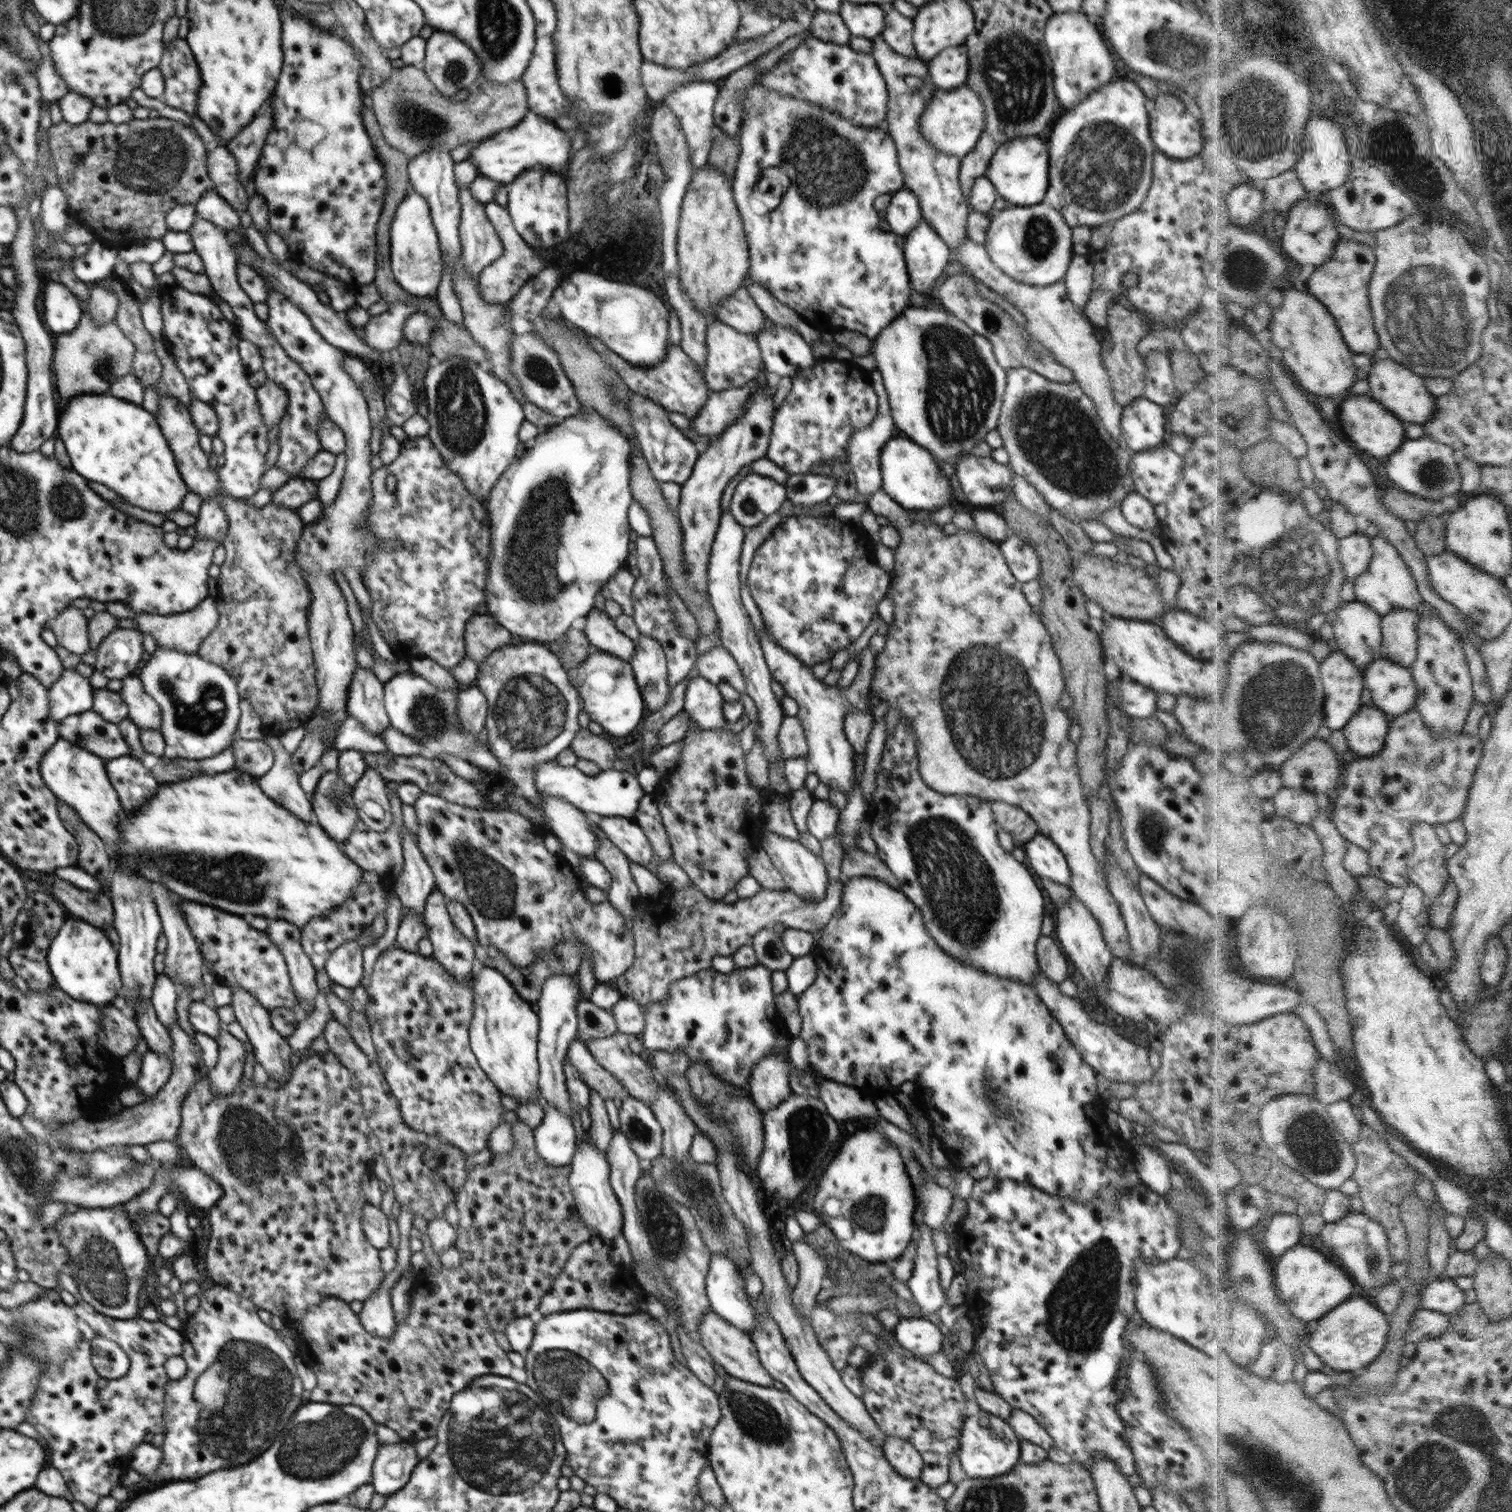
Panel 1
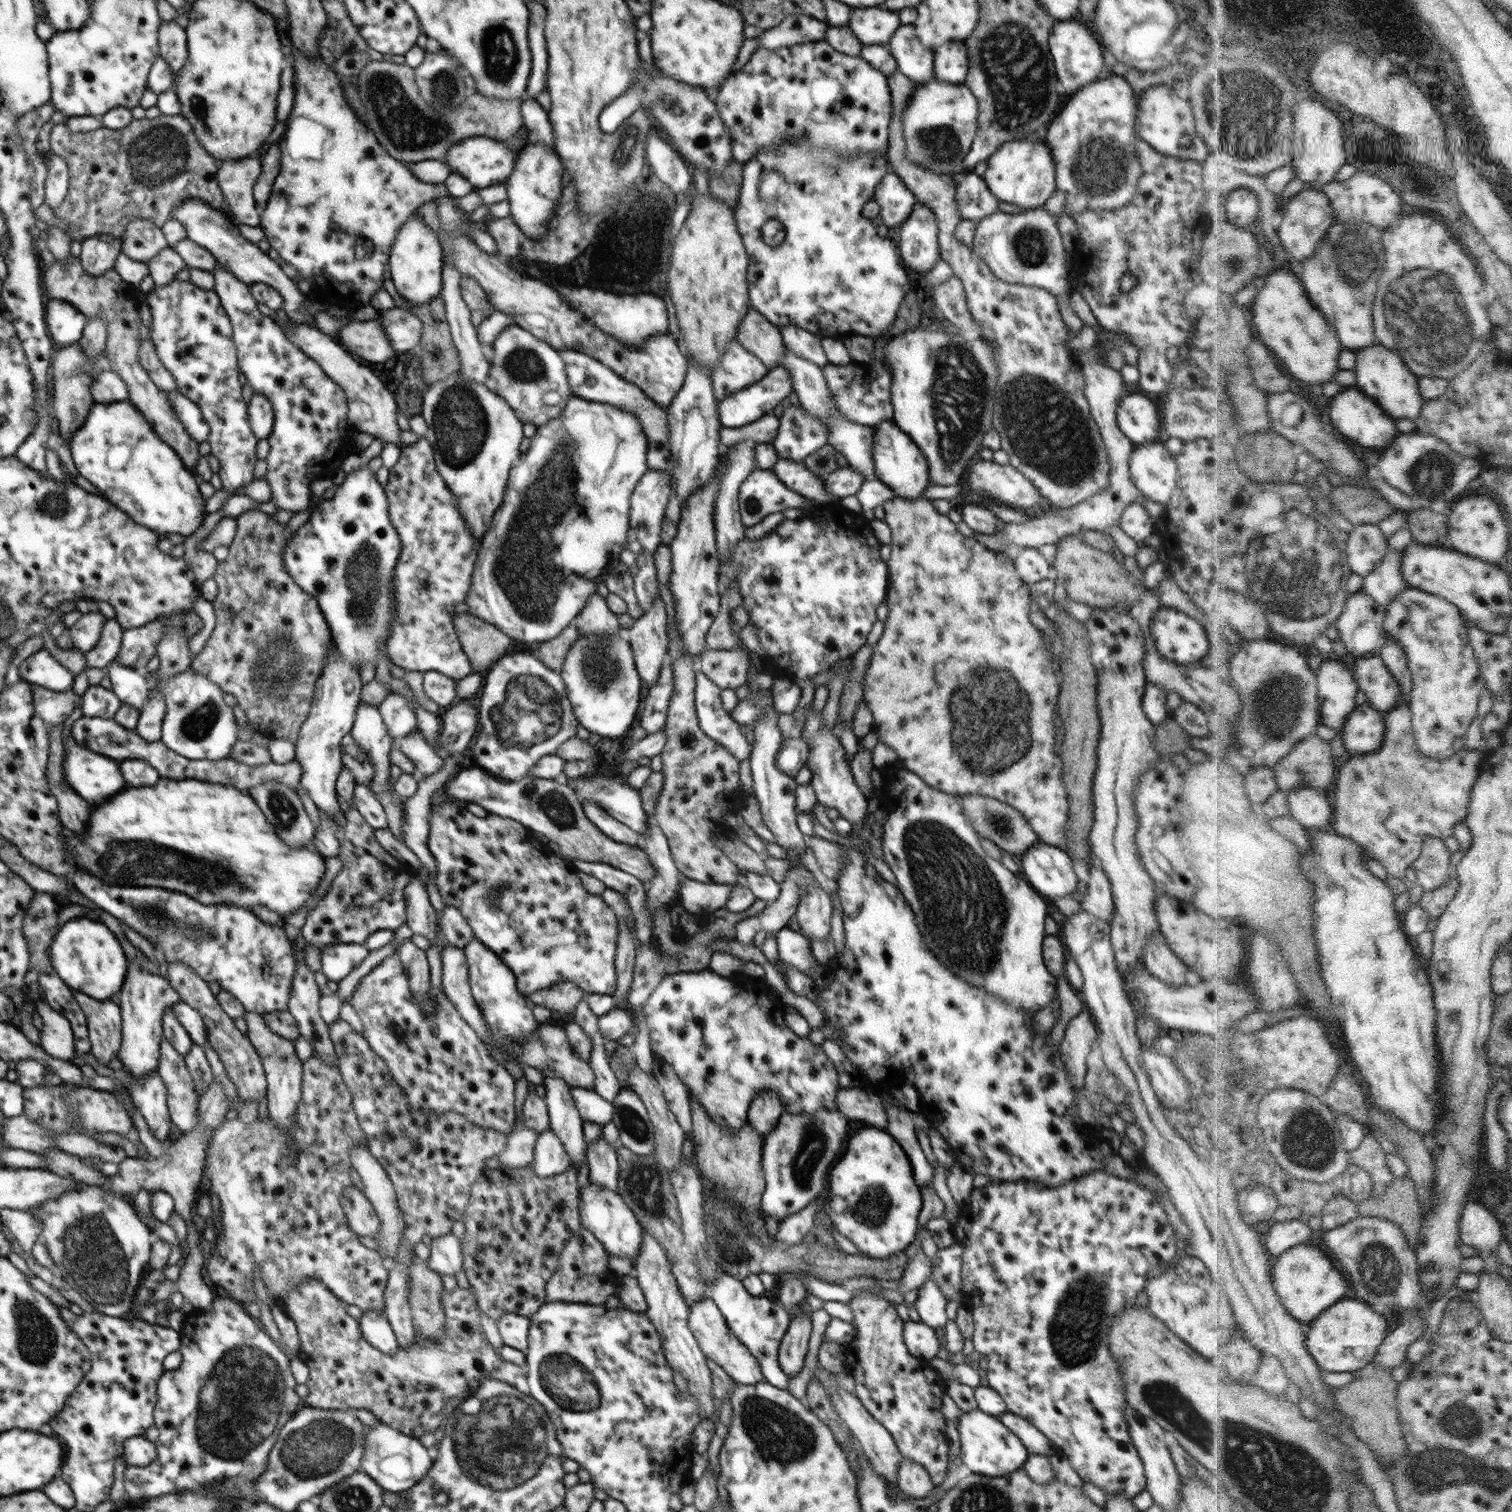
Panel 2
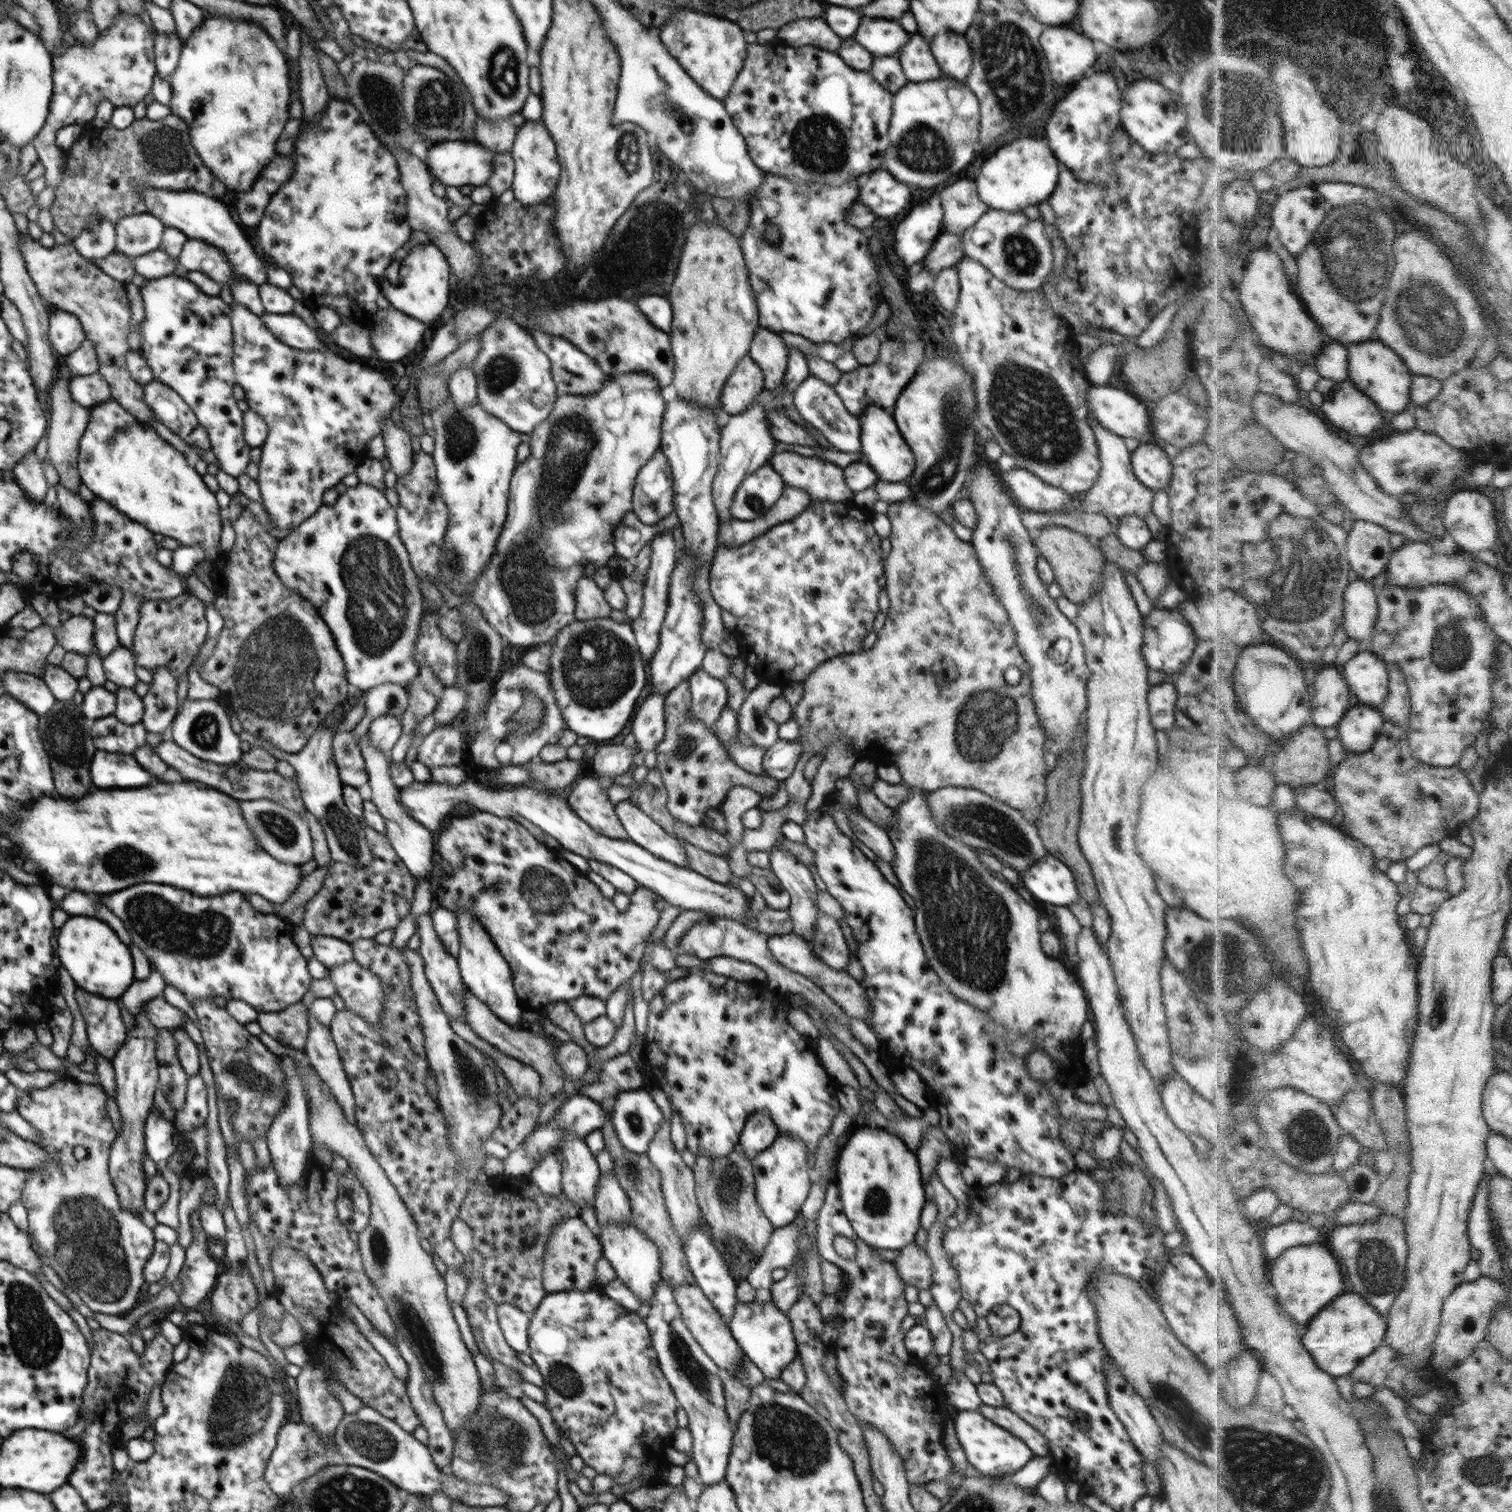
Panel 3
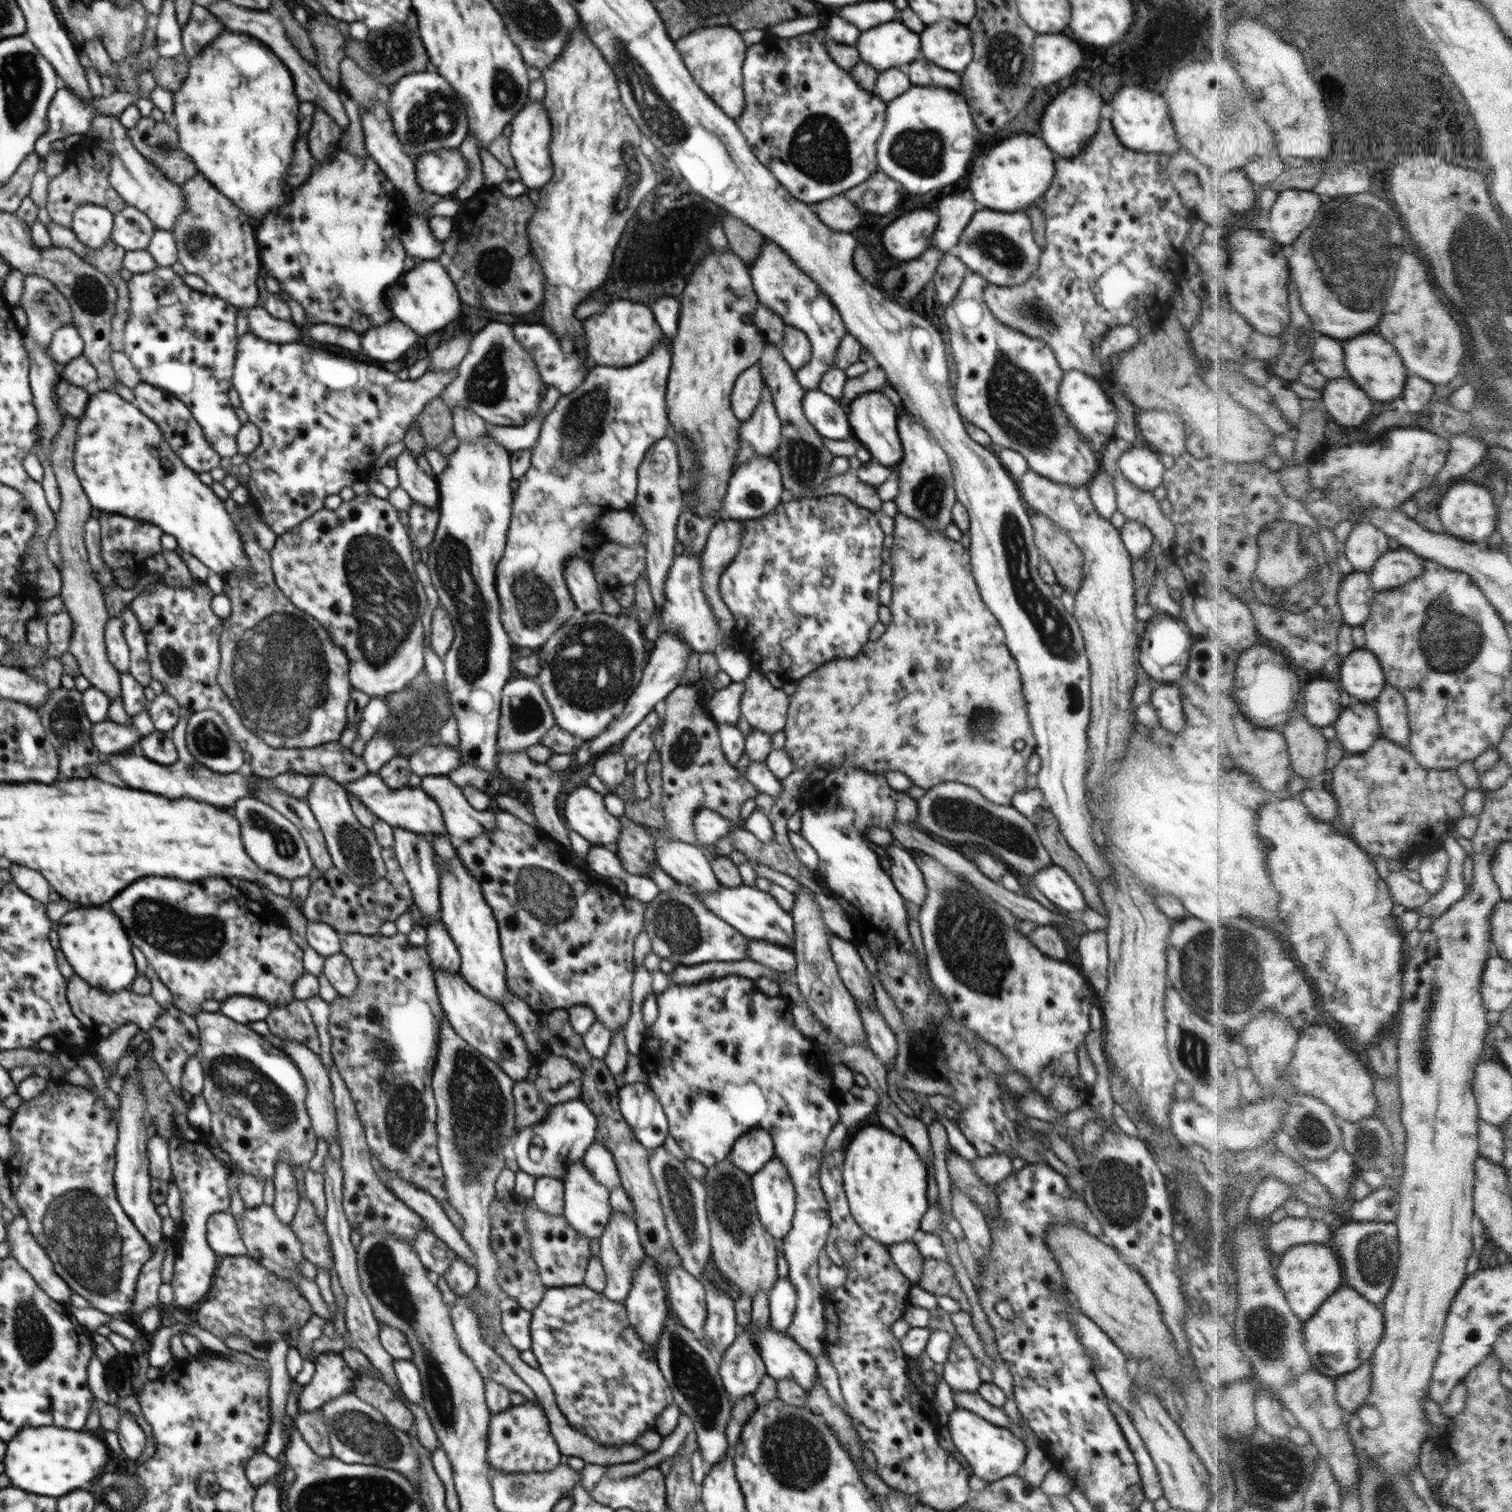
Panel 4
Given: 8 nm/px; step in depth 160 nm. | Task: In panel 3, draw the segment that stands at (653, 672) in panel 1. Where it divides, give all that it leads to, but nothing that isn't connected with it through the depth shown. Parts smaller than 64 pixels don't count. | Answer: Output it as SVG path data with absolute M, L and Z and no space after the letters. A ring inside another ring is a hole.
M661 450L655 451L637 474L631 511L644 524L661 526L661 520L675 510L674 501L673 474L668 459ZM662 529L655 537L642 547L635 557L634 566L639 572L639 580L643 585L643 605L640 616L630 624L644 660L649 661L659 645L660 631L669 605L670 577L676 565L676 542L670 530Z

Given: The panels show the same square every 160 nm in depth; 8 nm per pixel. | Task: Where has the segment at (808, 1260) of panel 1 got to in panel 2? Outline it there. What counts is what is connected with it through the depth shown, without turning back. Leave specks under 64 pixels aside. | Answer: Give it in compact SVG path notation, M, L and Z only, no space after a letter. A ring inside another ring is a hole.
M812 1313L791 1318L790 1327L779 1346L779 1365L789 1377L796 1377L804 1366L808 1354L808 1340L812 1330Z

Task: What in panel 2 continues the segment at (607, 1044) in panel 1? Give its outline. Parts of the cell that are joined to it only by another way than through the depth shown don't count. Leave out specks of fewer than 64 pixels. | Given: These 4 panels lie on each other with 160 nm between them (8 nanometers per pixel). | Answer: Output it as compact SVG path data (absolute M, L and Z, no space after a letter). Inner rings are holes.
M634 1061L631 1066L627 1066L627 1069L629 1070L628 1089L632 1089L642 1099L642 1102L647 1108L649 1119L655 1128L655 1145L652 1156L655 1157L655 1160L669 1173L670 1176L670 1172L673 1172L675 1168L678 1168L681 1163L683 1142L688 1137L684 1134L680 1124L676 1121L676 1117L674 1117L674 1114L668 1108L668 1102L664 1099L664 1093L662 1093L662 1089L660 1089L652 1072L642 1070L634 1063Z

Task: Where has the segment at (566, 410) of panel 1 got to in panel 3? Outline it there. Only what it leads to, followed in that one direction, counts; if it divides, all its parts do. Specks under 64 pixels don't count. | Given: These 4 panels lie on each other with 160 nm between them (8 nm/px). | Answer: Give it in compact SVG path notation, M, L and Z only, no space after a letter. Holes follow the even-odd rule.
M508 317L494 320L481 334L482 346L472 364L477 402L504 421L508 429L531 435L538 424L547 420L559 396L551 375L552 364L527 330Z

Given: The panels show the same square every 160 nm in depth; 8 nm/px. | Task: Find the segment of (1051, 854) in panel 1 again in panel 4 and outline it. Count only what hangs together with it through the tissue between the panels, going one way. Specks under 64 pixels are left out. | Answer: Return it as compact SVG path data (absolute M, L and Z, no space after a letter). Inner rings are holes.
M1050 865L1032 876L1038 890L1067 915L1077 915L1087 904L1076 881L1060 866Z

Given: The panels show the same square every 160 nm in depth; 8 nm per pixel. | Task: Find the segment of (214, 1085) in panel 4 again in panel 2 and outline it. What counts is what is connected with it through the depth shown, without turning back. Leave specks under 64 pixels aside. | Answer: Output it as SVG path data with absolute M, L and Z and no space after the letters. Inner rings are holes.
M179 960L168 962L168 976L170 986L180 995L181 1000L188 1003L203 1018L208 1035L206 1045L210 1045L218 1054L227 1076L235 1084L243 1102L256 1100L259 1103L267 1096L266 1073L260 1055L249 1038L235 1025L233 1018L222 1010L217 996L210 991L208 982L202 980L189 966Z

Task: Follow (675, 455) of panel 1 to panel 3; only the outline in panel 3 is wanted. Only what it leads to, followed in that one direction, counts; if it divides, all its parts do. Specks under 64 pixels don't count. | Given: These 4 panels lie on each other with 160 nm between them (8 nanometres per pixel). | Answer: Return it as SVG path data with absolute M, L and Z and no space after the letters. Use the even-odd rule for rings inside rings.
M532 332L532 338L540 351L544 352L552 364L552 378L555 381L559 394L587 395L602 388L602 385L610 378L604 373L594 359L580 351L572 342L560 336L550 336L546 332Z

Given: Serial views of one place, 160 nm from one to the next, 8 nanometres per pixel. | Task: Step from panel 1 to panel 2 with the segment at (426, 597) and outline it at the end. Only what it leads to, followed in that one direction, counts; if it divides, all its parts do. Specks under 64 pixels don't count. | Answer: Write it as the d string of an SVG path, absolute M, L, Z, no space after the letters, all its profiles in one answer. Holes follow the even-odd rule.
M422 437L414 444L401 447L401 455L390 469L388 483L383 488L388 499L390 520L402 542L401 555L393 576L397 616L393 618L391 632L387 638L387 654L393 664L406 671L425 673L428 670L436 670L454 681L460 680L473 671L453 625L453 618L457 614L454 606L458 602L465 602L470 590L480 540L472 536L459 513L453 494L437 471L435 451L426 438Z

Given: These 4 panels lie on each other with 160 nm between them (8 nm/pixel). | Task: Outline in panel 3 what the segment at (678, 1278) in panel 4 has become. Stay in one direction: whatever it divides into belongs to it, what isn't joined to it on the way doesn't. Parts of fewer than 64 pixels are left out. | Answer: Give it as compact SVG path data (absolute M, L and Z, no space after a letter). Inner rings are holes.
M684 1284L684 1286L674 1287L674 1298L676 1304L682 1312L682 1321L692 1333L692 1336L698 1341L698 1344L704 1349L704 1352L719 1366L733 1377L738 1374L741 1358L746 1357L741 1346L734 1340L729 1329L729 1324L722 1321L722 1317L702 1290L695 1284Z

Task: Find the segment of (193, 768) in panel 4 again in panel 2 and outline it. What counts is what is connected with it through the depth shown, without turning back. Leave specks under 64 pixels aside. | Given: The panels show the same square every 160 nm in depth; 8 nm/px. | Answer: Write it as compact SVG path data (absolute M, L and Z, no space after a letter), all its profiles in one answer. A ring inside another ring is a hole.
M78 707L63 722L65 757L62 772L64 772L64 780L68 783L68 788L74 790L76 794L80 794L86 802L90 802L90 806L96 806L96 804L108 802L110 796L116 796L116 794L124 790L126 782L124 782L122 770L120 770L120 761L110 759L110 757L94 752L88 747L82 747L72 739L70 735L72 726L82 716L82 709Z

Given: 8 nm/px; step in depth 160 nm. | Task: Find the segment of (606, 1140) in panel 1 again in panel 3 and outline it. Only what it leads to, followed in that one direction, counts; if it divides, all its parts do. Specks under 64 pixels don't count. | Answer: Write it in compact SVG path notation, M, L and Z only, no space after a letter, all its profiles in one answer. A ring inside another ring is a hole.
M613 1170L601 1172L593 1206L599 1224L632 1221L631 1212L633 1210L629 1198L622 1190Z

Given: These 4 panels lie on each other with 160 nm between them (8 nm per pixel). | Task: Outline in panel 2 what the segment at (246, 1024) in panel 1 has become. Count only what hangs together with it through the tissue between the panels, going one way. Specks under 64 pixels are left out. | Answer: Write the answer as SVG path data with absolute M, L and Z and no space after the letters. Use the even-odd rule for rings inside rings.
M246 1010L243 1017L248 1023L246 1036L258 1051L266 1073L269 1117L279 1128L291 1128L302 1096L303 1062L296 1055L294 1042L269 1030L262 1013Z

